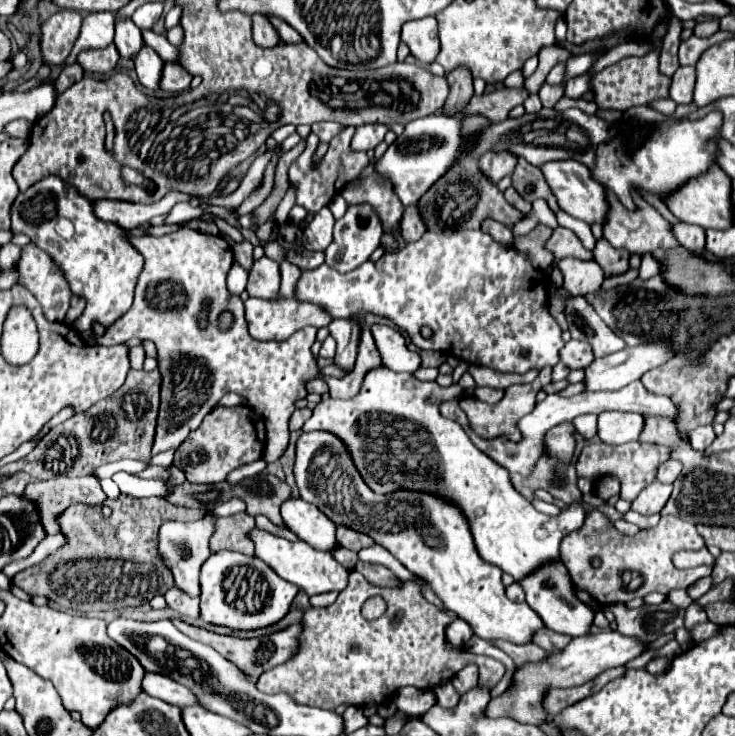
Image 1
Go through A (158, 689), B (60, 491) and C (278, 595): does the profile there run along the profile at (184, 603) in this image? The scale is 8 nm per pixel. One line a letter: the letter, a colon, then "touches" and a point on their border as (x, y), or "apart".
A: apart
B: apart
C: touches (198, 606)

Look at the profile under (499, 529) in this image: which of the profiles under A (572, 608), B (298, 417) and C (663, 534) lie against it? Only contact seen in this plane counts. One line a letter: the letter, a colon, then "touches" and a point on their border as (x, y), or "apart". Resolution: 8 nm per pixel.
A: touches (536, 569)
B: touches (306, 420)
C: touches (567, 535)

